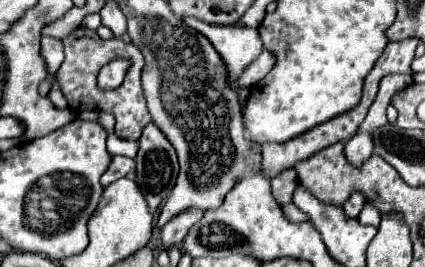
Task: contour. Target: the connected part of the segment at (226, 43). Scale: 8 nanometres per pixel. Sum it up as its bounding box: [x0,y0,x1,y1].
[184,17,262,79]

